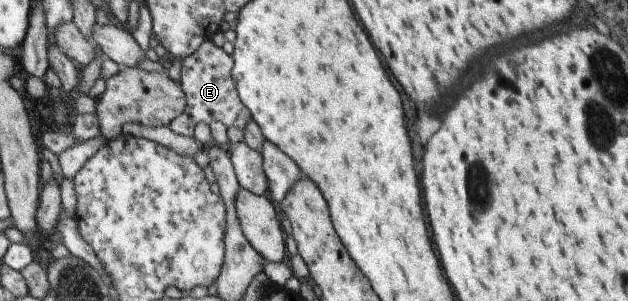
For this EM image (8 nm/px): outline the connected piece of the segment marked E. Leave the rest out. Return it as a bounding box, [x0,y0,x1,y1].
[167,39,251,137]

